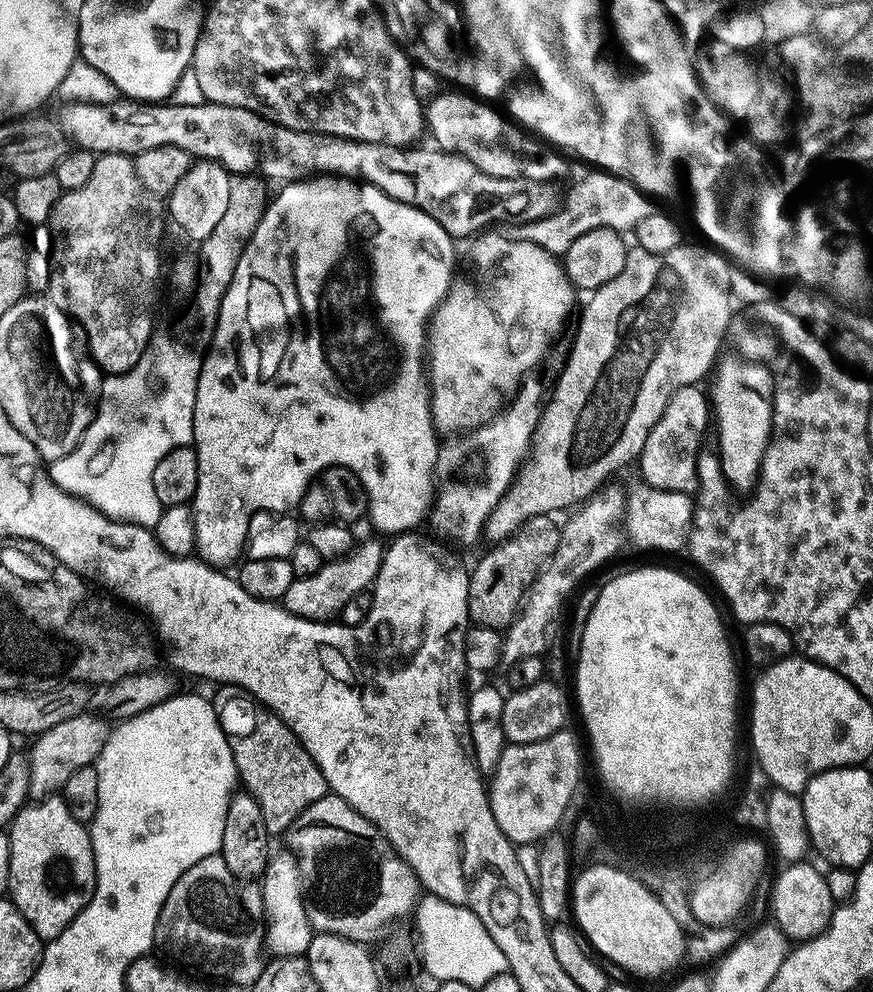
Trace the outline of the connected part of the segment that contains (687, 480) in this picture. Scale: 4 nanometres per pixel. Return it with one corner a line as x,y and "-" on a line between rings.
691,384
682,386
666,402
662,416
648,434
638,457
643,483
650,488
671,492
696,491
696,440
704,436
704,427
710,424
710,402
703,387

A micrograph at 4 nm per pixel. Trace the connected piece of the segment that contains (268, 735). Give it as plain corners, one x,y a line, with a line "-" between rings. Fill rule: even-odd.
220,686
215,690
216,717
234,754
239,783
243,791
249,792
254,802
258,802
268,833
284,832
299,821
306,806
329,795
326,778
322,778
322,770
318,770
314,758
310,758
300,739
282,718
275,716
243,688

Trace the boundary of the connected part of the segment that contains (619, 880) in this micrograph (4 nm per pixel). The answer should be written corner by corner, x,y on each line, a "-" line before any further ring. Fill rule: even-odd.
611,863
586,869
571,885
570,912
576,915
583,939
609,965
617,964
636,976
660,976
683,958
685,929
666,910
657,893
634,877

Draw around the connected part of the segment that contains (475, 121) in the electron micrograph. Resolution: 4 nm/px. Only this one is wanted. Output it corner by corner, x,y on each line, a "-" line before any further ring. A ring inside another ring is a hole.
444,92
429,104
427,101
424,119
427,131
430,136
432,132
436,139
435,147
441,152
466,158
486,174
500,179
536,184
560,182
568,172
569,157
561,154
553,145
529,134
503,111
500,113
488,104
491,103
472,94
467,96
464,92

